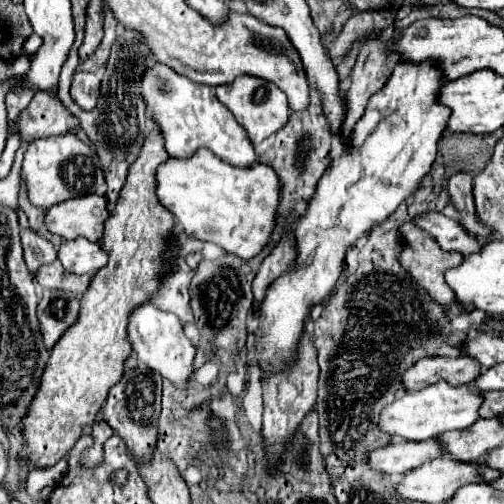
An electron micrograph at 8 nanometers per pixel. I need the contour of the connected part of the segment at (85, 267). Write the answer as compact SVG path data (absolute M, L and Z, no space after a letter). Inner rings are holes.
M77 237L61 243L57 259L63 263L67 271L85 275L85 273L97 273L103 265L107 265L107 251L101 247L101 243Z

